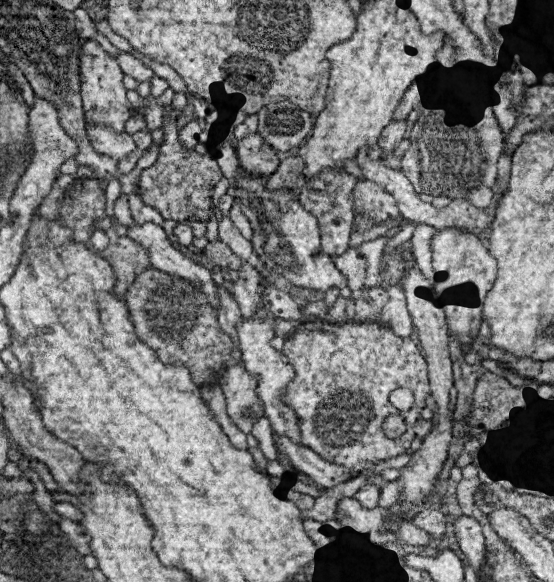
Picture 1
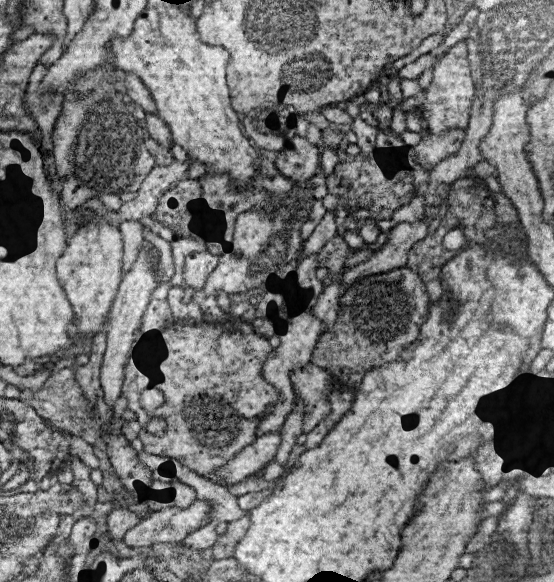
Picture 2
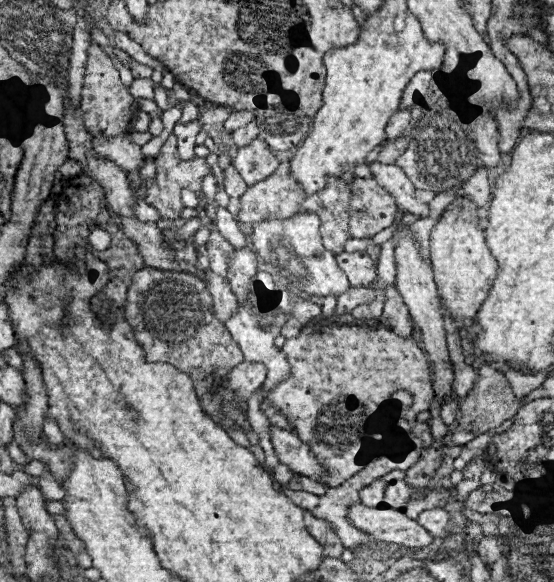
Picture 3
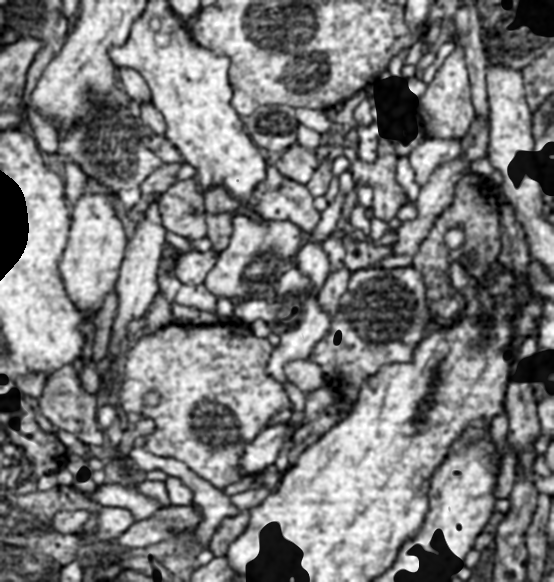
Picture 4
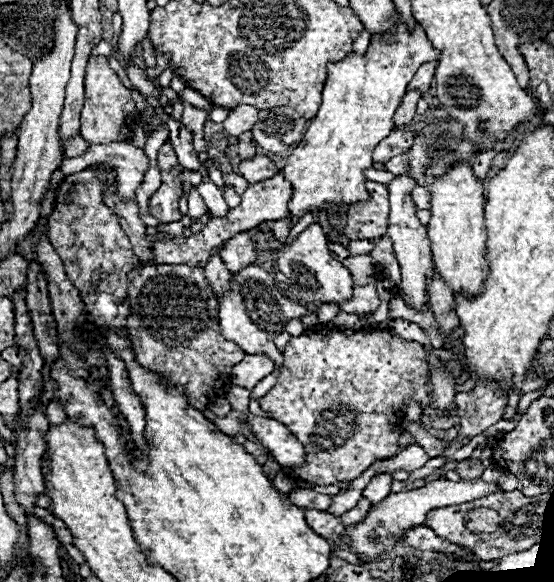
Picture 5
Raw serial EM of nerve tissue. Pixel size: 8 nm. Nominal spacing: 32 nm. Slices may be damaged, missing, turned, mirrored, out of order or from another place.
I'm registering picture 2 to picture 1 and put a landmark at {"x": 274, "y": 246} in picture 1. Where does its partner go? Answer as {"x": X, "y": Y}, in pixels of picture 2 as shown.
{"x": 279, "y": 246}

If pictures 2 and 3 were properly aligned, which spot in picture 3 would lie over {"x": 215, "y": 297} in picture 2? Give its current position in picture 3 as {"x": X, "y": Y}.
{"x": 338, "y": 297}

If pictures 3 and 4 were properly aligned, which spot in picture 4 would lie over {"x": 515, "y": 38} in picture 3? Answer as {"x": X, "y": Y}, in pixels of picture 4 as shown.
{"x": 38, "y": 38}

